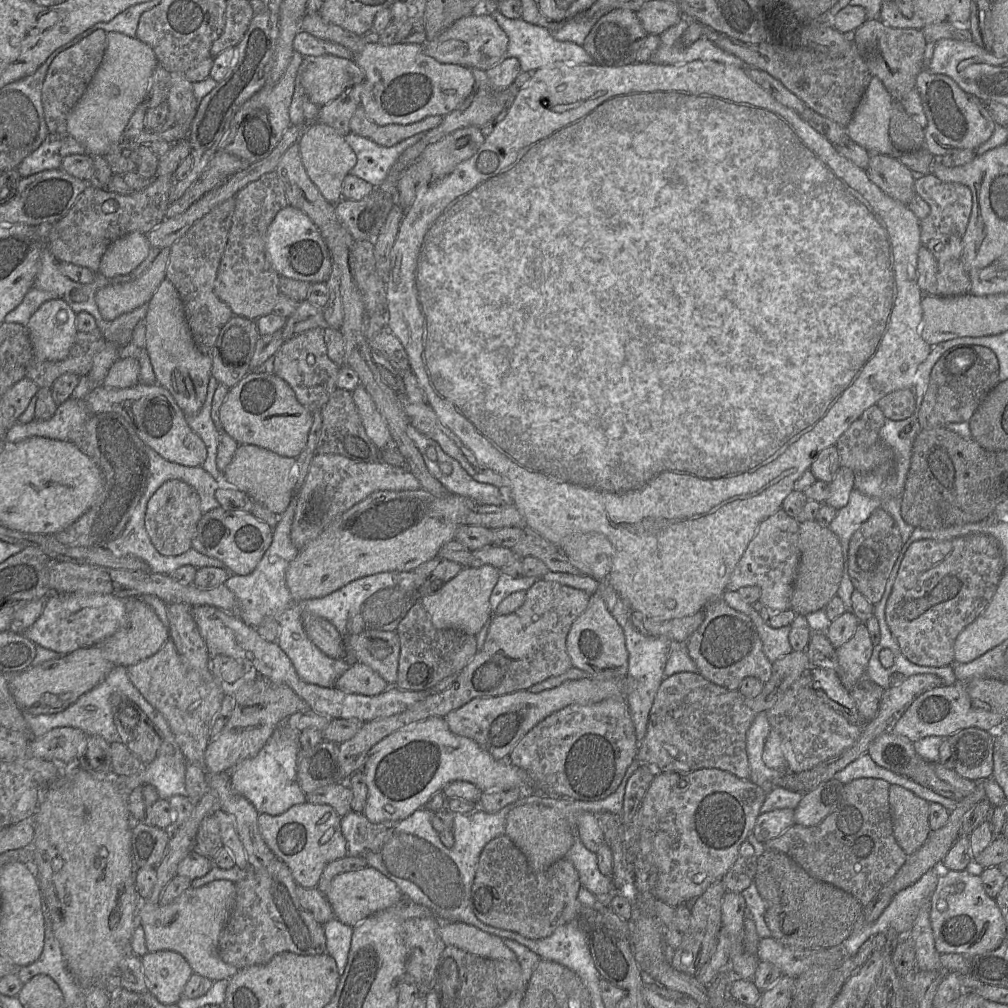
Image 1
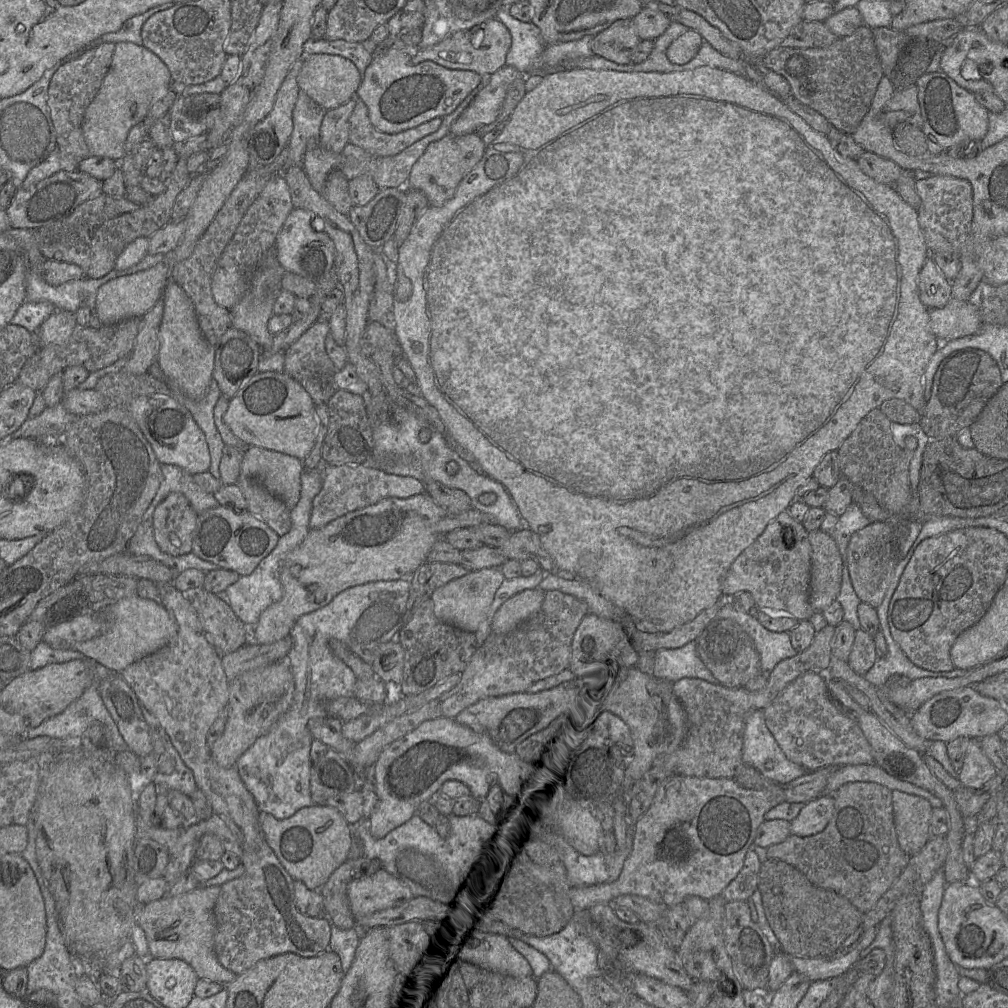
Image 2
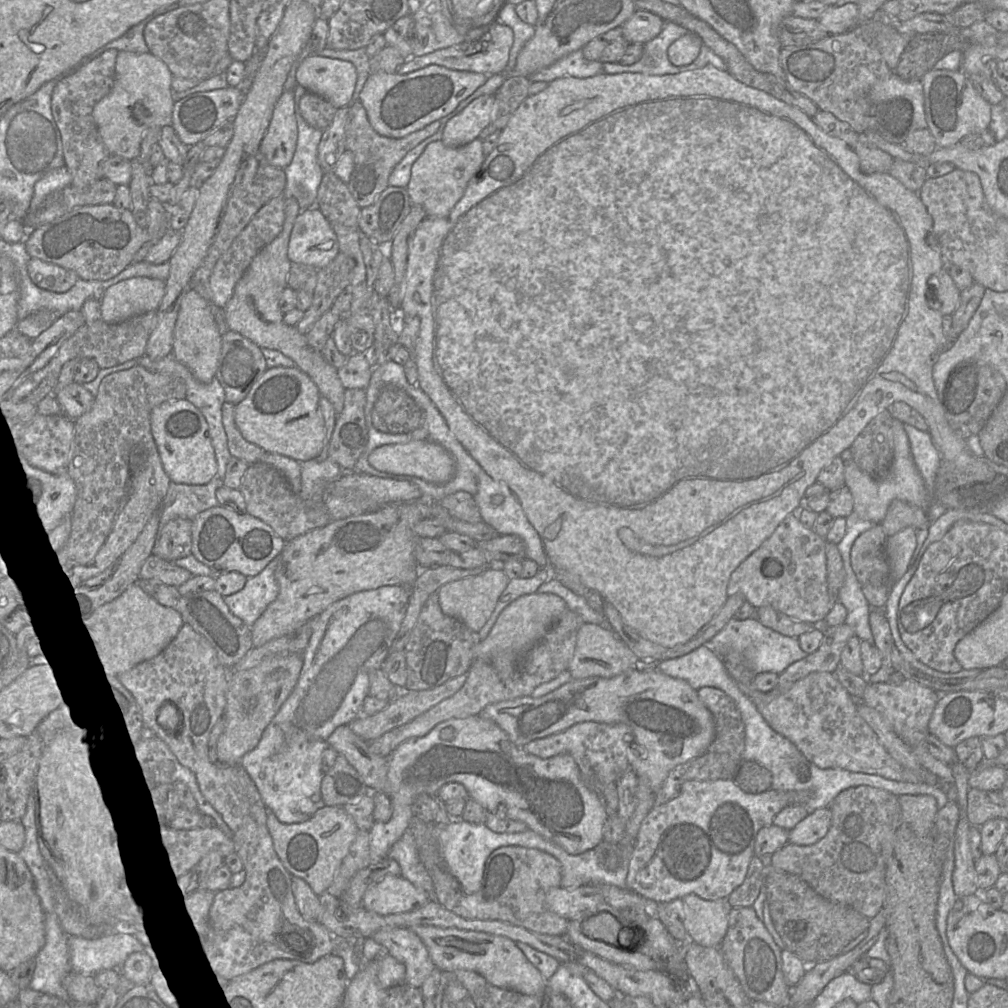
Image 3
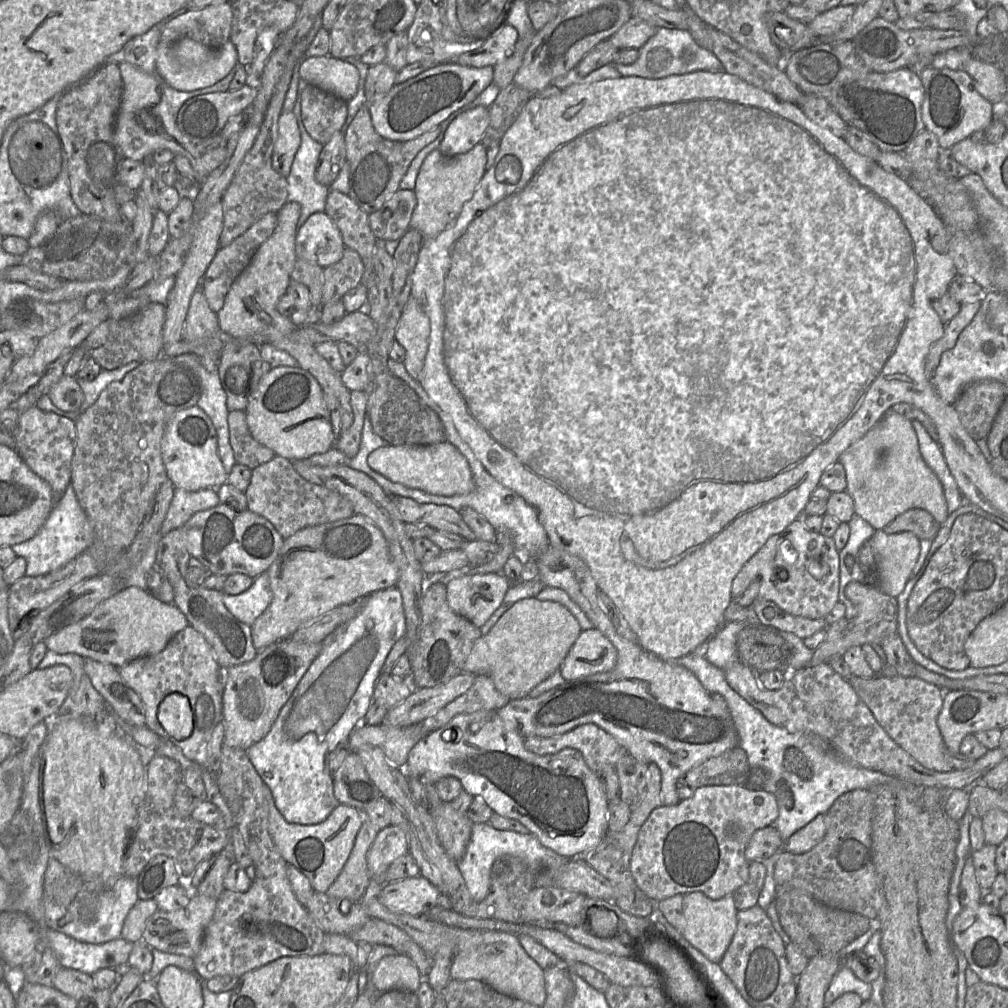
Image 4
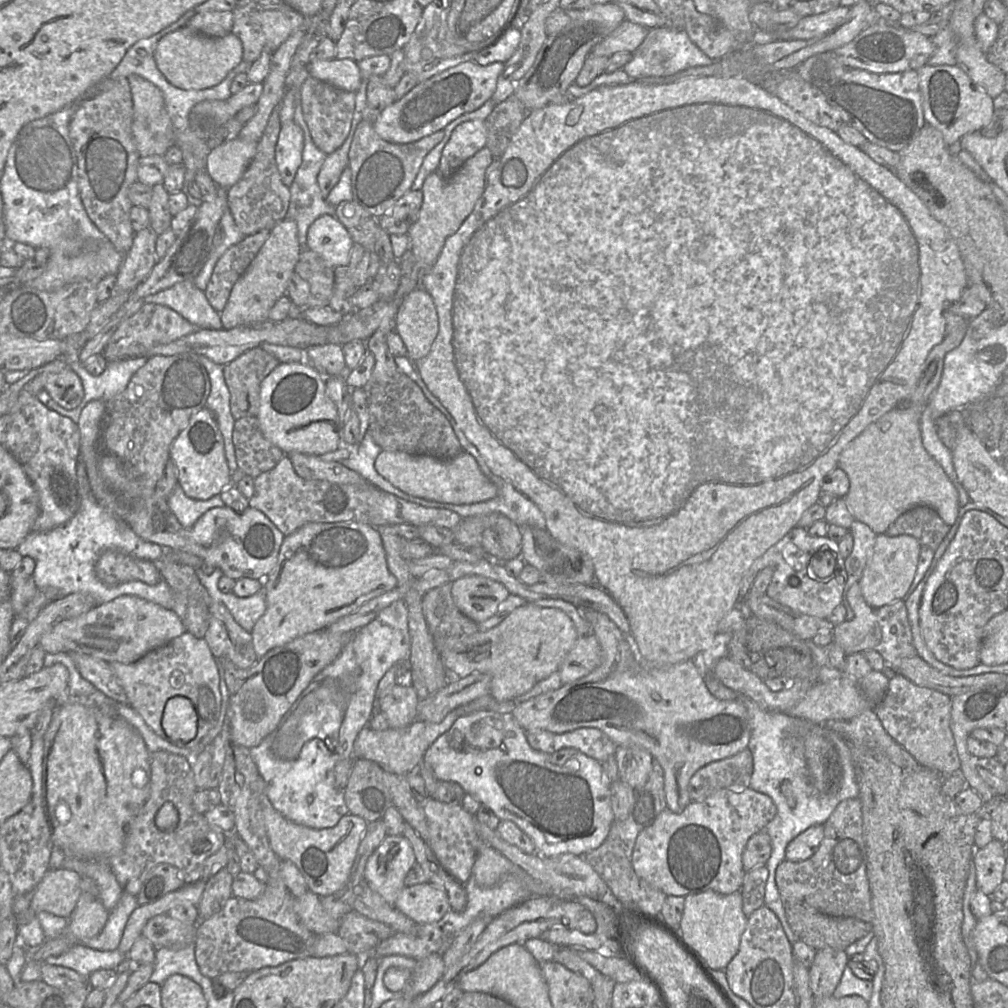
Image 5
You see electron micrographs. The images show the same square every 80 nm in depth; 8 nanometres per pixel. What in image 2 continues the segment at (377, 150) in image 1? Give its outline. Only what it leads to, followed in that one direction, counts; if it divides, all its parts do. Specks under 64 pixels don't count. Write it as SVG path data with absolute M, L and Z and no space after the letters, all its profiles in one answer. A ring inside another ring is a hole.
M483 77L482 83L475 90L473 90L452 113L443 117L441 125L437 131L423 137L396 155L386 157L374 156L361 147L348 142L342 152L343 161L337 170L339 170L347 180L351 180L352 178L360 175L369 175L373 178L380 189L405 188L412 166L425 152L427 146L431 142L439 140L450 133L450 125L461 115L461 113L468 107L479 91L485 87L485 85L486 77Z

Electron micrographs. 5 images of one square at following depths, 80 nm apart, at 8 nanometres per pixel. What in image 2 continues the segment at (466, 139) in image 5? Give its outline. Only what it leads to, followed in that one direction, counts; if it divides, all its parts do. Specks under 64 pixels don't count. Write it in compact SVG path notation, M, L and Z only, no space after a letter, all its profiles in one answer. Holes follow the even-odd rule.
M504 65L486 77L485 87L451 124L450 134L463 136L477 133L480 127L493 122L502 107L509 86L522 75L524 74L516 68Z

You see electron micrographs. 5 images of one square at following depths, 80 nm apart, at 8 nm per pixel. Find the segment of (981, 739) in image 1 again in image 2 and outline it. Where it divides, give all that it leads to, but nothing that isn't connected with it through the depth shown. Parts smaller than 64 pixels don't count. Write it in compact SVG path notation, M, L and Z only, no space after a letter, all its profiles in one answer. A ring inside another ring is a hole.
M970 738L964 763L959 771L961 784L964 787L981 789L997 774L996 767L982 750L980 738Z

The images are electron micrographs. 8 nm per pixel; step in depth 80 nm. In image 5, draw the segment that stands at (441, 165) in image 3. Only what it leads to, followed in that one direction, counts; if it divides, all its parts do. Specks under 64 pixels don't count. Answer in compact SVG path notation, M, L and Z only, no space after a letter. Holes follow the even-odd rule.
M485 146L465 161L450 177L442 177L436 171L426 177L421 189L422 205L417 220L408 231L409 248L414 254L418 270L418 286L423 275L436 263L447 238L457 232L482 196L486 186L486 170L493 158Z

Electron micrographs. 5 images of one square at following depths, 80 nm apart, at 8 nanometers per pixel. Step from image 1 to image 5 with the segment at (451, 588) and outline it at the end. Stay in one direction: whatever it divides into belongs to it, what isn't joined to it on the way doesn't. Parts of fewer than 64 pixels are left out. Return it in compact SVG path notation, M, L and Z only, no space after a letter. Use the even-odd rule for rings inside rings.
M479 575L455 580L451 593L457 608L477 624L492 617L510 594L500 582Z

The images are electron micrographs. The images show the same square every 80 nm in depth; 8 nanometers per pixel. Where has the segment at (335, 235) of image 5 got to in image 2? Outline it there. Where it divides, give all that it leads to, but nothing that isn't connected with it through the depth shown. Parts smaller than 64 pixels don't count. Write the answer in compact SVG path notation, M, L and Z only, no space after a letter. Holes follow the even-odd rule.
M293 208L285 220L275 240L277 258L286 272L292 272L311 280L318 280L324 274L333 270L335 260L335 246L332 239L323 230L318 231L313 226L315 215L305 209Z

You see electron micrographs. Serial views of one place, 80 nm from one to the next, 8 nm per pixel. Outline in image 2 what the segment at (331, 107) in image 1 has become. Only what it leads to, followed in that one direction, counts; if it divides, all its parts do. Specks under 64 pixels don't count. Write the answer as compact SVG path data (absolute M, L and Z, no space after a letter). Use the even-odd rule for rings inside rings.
M354 96L341 106L324 112L319 136L319 144L323 149L343 152L349 142L349 119L357 99Z

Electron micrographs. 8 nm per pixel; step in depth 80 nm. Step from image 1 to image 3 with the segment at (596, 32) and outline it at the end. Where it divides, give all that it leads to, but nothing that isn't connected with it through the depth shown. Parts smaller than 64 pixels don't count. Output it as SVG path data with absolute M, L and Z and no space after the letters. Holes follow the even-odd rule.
M617 26L592 39L582 50L587 60L620 62L629 43L623 36L621 26Z

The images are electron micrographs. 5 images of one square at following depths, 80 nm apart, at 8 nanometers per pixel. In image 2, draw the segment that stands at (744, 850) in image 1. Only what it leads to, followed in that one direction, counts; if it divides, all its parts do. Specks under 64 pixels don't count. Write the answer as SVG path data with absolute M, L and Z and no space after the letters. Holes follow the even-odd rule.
M750 848L744 859L744 865L738 875L726 886L721 896L725 903L748 901L758 889L758 875L761 862L756 852Z

